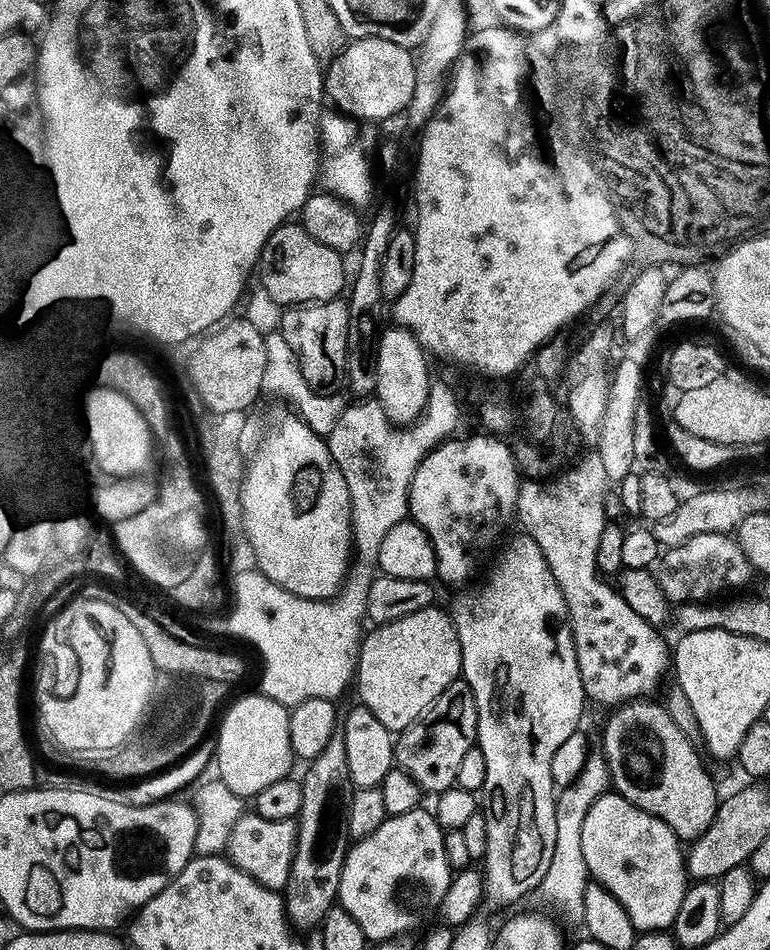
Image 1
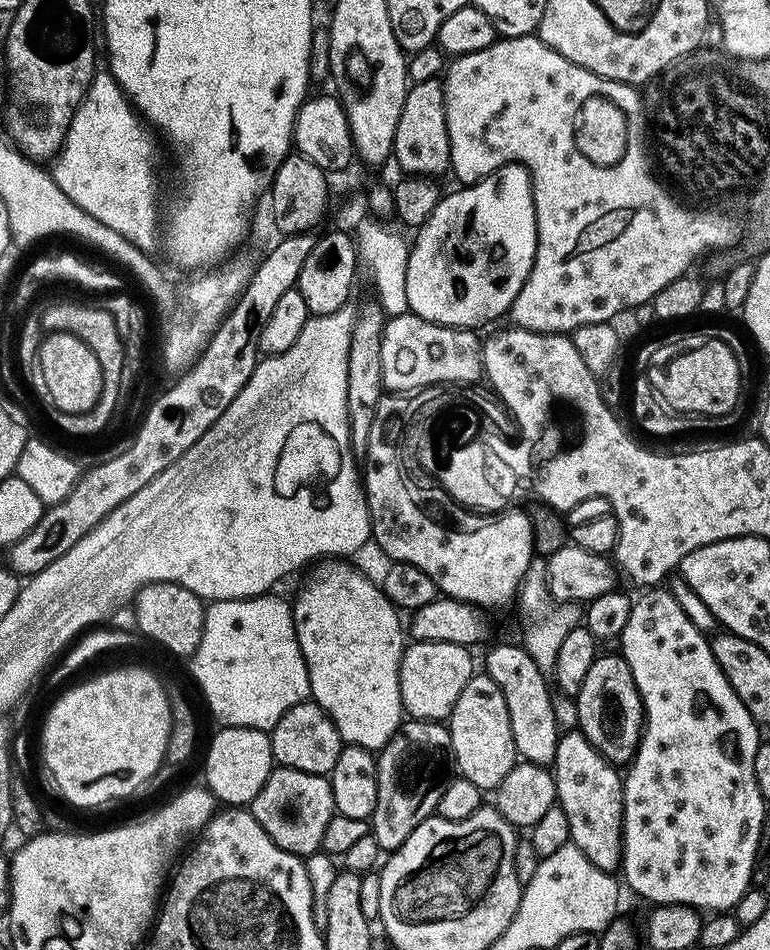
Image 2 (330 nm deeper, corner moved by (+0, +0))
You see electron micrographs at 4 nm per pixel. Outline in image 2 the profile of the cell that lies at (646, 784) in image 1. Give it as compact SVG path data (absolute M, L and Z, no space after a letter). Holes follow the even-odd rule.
M604 654L597 655L596 660L586 674L586 682L582 682L582 690L578 690L574 701L577 708L577 725L580 733L582 733L611 764L617 766L627 766L631 764L632 759L636 757L636 752L640 749L640 738L644 730L646 717L640 691L634 682L634 674L630 670L630 666L625 662L624 657L619 654L613 654L613 656L604 656Z

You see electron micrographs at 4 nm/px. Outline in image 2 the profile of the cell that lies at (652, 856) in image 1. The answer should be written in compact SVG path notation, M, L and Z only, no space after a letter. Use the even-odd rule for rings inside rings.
M568 730L558 742L554 775L556 799L558 807L569 819L571 843L576 844L578 850L582 850L582 854L586 854L586 858L590 858L594 866L598 866L603 872L615 873L620 868L620 859L624 853L624 785L617 765L611 764L579 730Z

